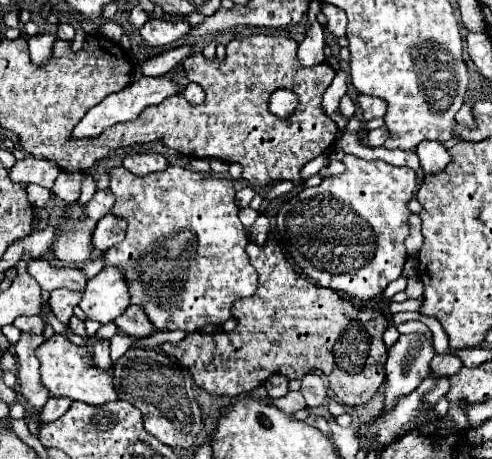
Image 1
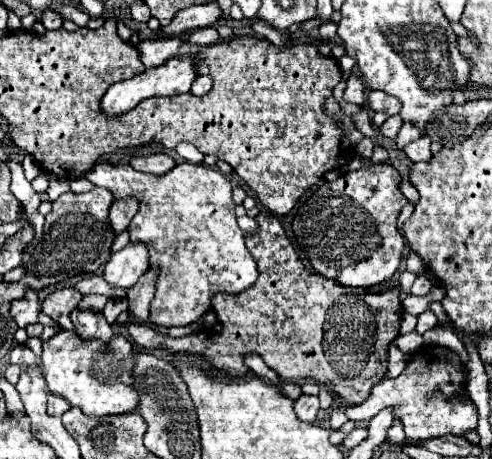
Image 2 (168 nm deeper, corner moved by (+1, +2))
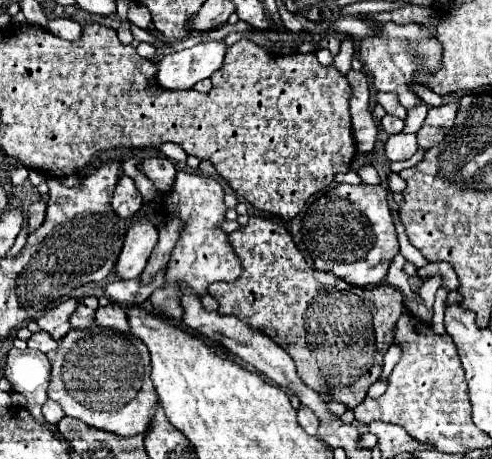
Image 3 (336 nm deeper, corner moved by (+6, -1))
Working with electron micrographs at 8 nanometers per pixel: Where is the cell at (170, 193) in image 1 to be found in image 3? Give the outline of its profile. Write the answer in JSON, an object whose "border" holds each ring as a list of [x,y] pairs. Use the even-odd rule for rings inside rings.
{"border":[[[180,171],[176,175],[174,189],[164,195],[164,209],[170,217],[180,217],[184,223],[184,233],[178,239],[172,259],[166,271],[166,287],[156,289],[152,295],[152,305],[162,311],[162,317],[180,321],[182,307],[178,305],[178,287],[176,285],[192,285],[198,295],[204,295],[208,285],[214,281],[234,281],[242,271],[230,243],[228,235],[220,231],[216,225],[224,221],[224,191],[216,179],[202,177],[196,173]]]}

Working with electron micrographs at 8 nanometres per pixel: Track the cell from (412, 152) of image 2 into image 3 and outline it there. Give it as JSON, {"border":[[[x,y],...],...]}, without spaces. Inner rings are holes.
{"border":[[[396,133],[396,135],[390,135],[386,139],[386,143],[384,143],[384,155],[386,155],[388,161],[404,161],[404,159],[410,159],[416,151],[418,151],[416,135]]]}

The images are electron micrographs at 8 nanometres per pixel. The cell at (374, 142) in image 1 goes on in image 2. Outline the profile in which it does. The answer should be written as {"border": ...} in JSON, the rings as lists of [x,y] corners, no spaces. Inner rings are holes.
{"border":[[[391,116],[391,118],[387,118],[381,126],[379,126],[379,132],[381,132],[381,136],[383,138],[395,138],[397,136],[397,132],[399,132],[399,128],[401,128],[401,118],[399,116]]]}

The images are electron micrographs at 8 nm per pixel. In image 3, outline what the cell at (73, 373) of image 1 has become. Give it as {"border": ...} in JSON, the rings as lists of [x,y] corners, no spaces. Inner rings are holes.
{"border":[[[98,325],[72,329],[60,339],[58,349],[48,353],[48,361],[52,363],[48,397],[54,399],[68,417],[122,437],[150,429],[158,395],[150,379],[150,353],[138,337]]]}

